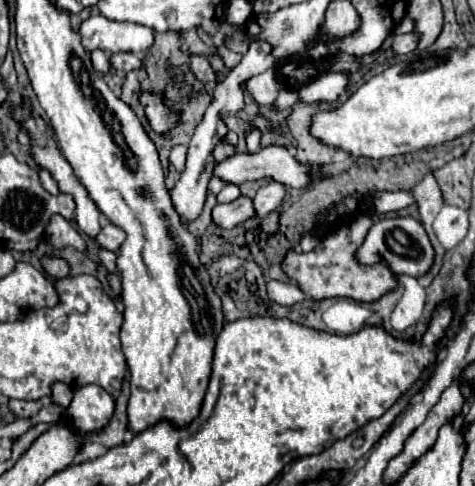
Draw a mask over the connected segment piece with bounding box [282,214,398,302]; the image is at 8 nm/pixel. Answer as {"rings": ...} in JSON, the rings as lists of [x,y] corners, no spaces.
{"rings":[[[356,216],[348,220],[348,224],[342,224],[336,232],[328,234],[312,252],[288,252],[284,260],[284,272],[306,292],[306,296],[314,300],[324,298],[354,298],[358,302],[376,302],[384,294],[392,292],[398,286],[396,274],[388,266],[386,260],[380,260],[376,264],[360,264],[356,258],[358,248],[362,246],[368,228],[370,228],[370,216]]]}

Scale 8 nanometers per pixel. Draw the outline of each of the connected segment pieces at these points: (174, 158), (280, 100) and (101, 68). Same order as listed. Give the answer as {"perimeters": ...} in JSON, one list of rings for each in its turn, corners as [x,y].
{"perimeters":[[[[174,146],[174,148],[172,148],[172,154],[170,154],[170,164],[172,164],[178,172],[184,172],[186,156],[188,156],[188,146]]],[[[282,90],[274,102],[274,106],[278,110],[284,110],[284,108],[292,108],[292,104],[296,104],[298,100],[298,94],[294,90]]],[[[94,50],[92,52],[92,64],[100,74],[106,74],[110,70],[110,60],[102,50]]]]}

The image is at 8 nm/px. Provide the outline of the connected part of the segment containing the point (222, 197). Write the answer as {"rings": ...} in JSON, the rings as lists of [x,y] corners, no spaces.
{"rings":[[[226,184],[222,188],[222,192],[218,194],[218,202],[232,202],[240,196],[240,188],[236,184]]]}

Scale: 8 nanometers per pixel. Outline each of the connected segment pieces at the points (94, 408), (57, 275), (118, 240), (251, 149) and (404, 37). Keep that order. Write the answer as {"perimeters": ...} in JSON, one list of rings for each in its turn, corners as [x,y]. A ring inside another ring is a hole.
{"perimeters":[[[[92,384],[74,392],[74,400],[68,406],[68,416],[80,432],[100,432],[112,420],[114,406],[114,398],[104,388]]],[[[42,256],[40,258],[40,264],[42,268],[46,270],[46,274],[52,278],[52,280],[62,280],[66,276],[70,276],[70,266],[64,258],[58,258],[58,256]]],[[[104,222],[102,232],[96,238],[96,242],[102,248],[108,248],[108,250],[114,250],[114,252],[122,246],[124,240],[126,240],[126,232],[122,228],[118,228],[116,224],[112,224],[112,222]]],[[[250,130],[246,134],[246,154],[256,154],[260,150],[260,132],[258,130]]],[[[396,34],[394,36],[394,42],[392,42],[392,48],[396,54],[408,54],[408,52],[414,52],[416,46],[418,46],[418,38],[420,34]]]]}

